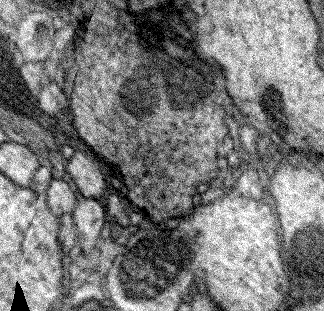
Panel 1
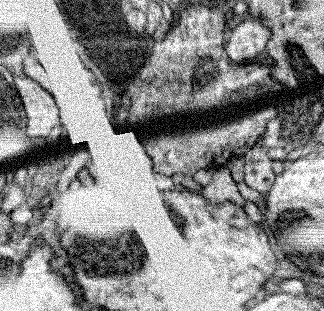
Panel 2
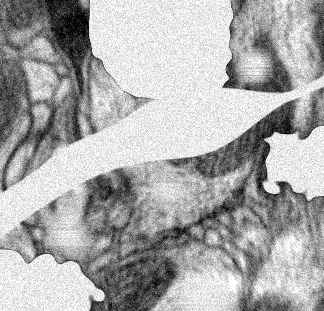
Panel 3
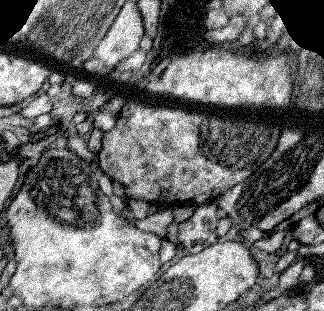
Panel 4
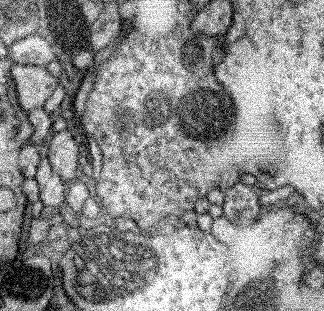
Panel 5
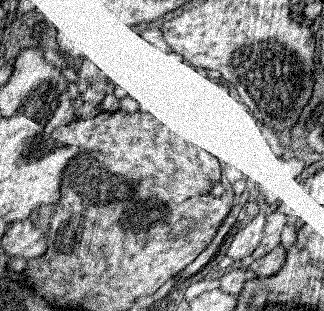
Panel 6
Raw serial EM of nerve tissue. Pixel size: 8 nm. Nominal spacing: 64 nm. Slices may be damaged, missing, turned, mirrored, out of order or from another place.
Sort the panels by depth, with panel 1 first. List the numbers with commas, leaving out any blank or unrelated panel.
1, 5, 6, 3, 4, 2

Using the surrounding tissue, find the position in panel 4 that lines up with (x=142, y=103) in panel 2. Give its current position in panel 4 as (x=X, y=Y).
(x=173, y=86)

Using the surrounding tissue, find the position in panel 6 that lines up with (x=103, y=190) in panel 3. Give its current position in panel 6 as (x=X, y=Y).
(x=234, y=229)

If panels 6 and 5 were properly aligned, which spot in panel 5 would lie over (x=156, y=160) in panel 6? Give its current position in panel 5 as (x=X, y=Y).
(x=150, y=170)

